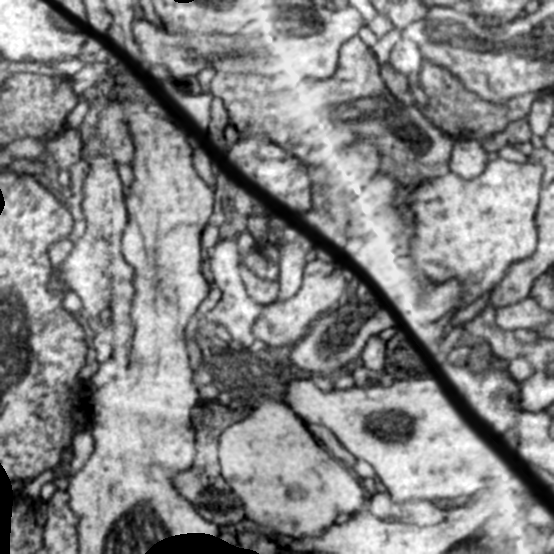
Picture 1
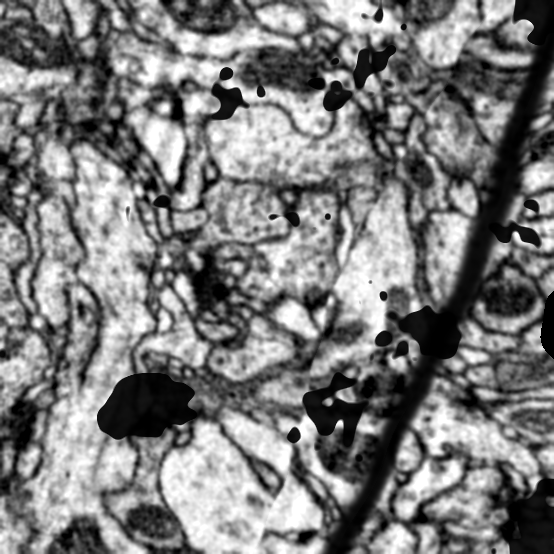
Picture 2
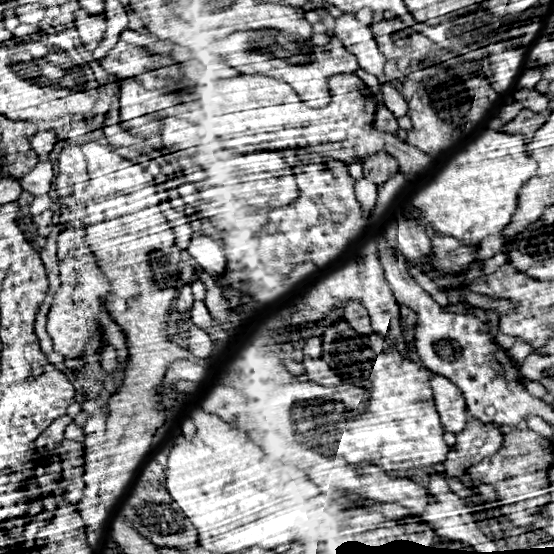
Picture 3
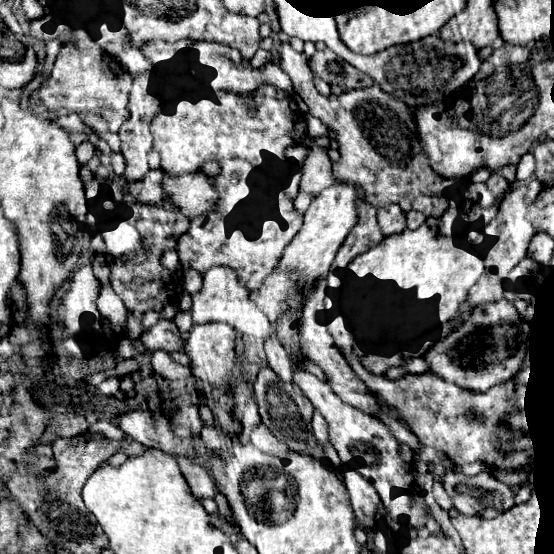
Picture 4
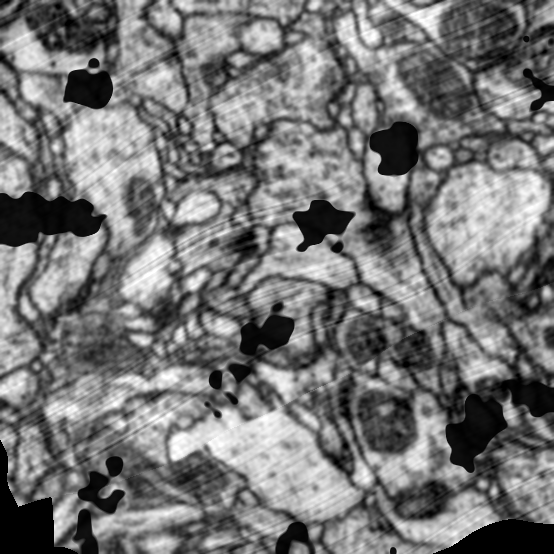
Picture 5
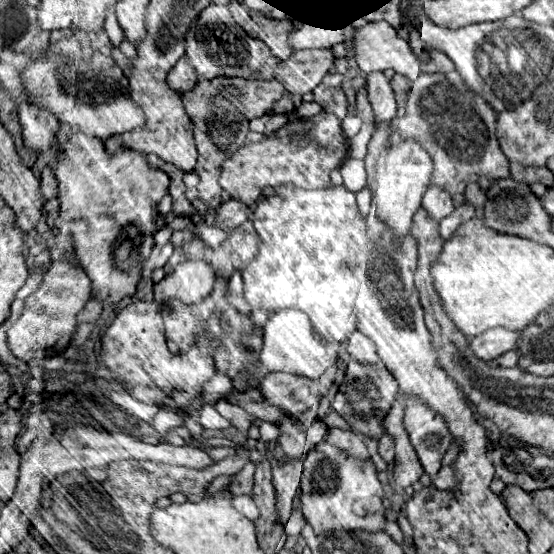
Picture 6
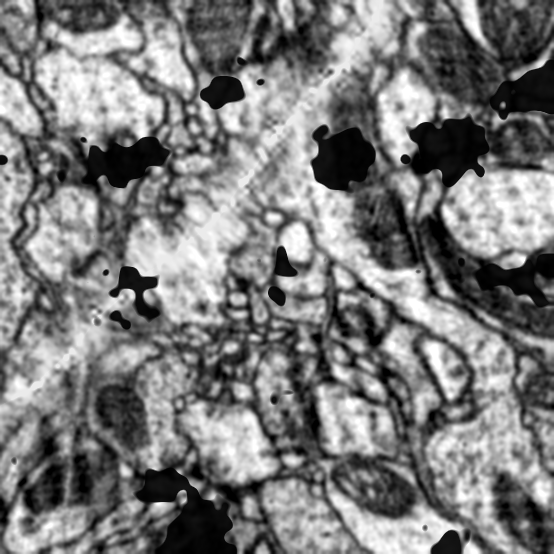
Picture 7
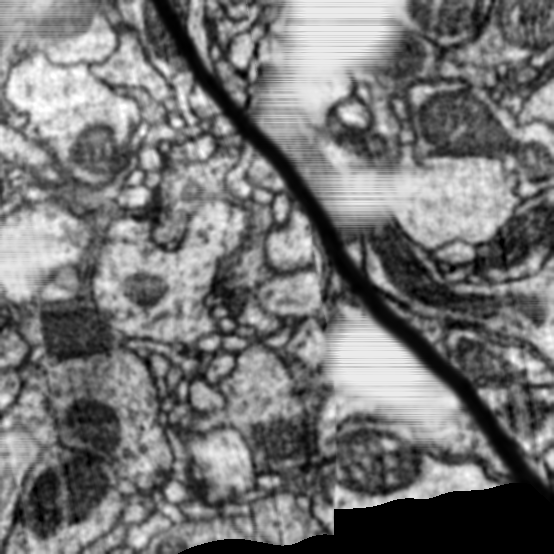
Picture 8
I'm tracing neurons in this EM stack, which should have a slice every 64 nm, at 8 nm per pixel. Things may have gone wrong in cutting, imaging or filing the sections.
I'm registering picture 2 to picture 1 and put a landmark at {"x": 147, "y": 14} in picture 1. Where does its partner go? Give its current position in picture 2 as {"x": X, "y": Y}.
{"x": 129, "y": 24}

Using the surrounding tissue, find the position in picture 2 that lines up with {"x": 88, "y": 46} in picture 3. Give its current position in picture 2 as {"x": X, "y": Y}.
{"x": 79, "y": 33}

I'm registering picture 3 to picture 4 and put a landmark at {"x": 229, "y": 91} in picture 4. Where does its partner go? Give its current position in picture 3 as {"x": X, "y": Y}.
{"x": 287, "y": 79}

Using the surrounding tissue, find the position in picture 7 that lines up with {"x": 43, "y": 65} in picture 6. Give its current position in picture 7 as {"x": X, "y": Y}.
{"x": 25, "y": 0}

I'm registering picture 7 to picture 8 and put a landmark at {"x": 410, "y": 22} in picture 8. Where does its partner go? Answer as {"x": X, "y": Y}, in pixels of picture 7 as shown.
{"x": 491, "y": 51}

